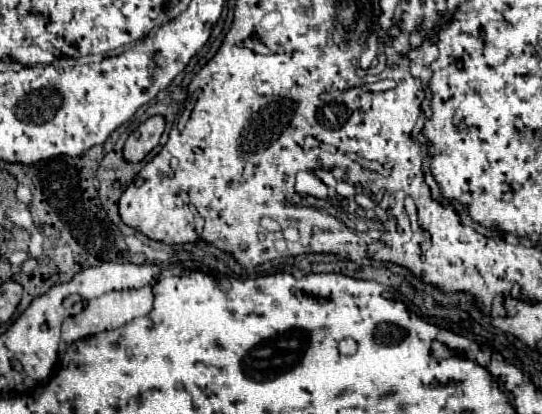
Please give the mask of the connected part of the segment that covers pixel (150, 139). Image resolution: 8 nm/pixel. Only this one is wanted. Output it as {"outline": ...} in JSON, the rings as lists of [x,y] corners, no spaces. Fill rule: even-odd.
{"outline":[[[152,116],[146,122],[138,126],[136,132],[132,132],[124,144],[124,160],[138,164],[152,148],[158,146],[160,136],[164,132],[164,118]]]}

